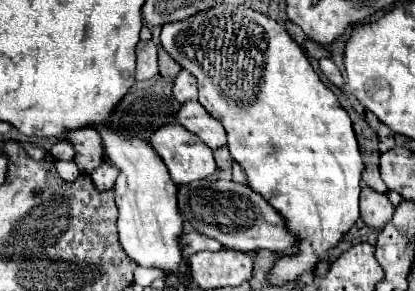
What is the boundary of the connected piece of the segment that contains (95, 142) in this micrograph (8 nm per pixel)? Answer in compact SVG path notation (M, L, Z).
M94 126L70 130L64 140L68 140L76 152L74 162L80 168L80 174L90 174L102 162L102 136Z

